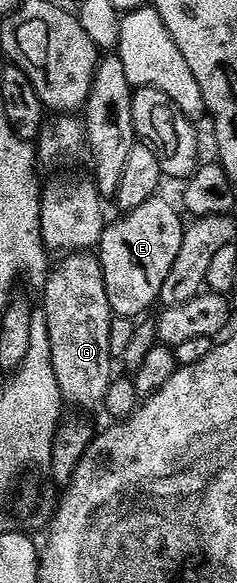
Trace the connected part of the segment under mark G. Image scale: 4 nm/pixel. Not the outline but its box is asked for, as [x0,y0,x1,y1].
[42,251,114,408]

